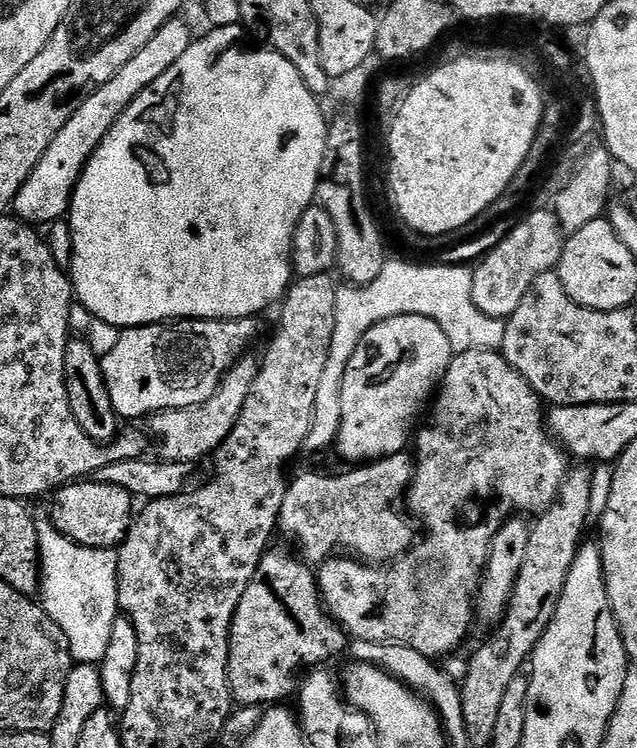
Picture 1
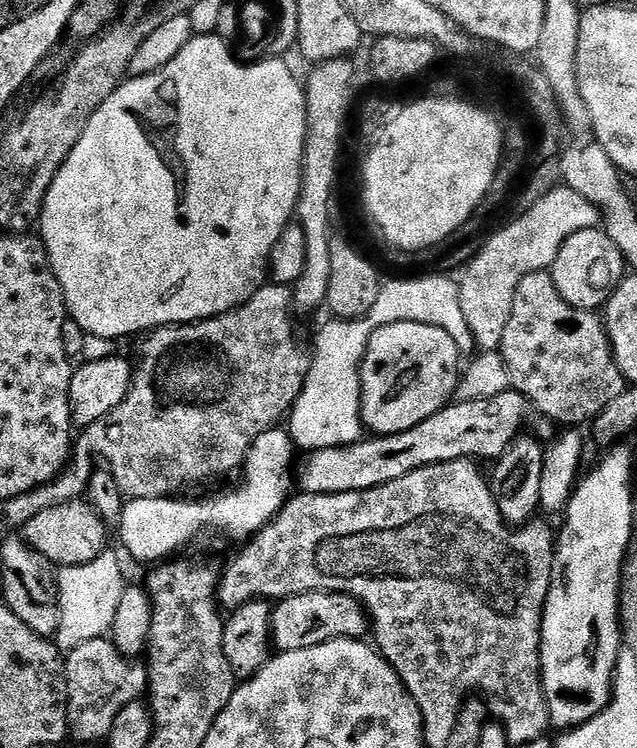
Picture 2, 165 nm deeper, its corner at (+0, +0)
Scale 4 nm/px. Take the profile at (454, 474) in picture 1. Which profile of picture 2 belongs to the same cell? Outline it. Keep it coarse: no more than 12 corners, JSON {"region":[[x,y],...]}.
{"region":[[307,592],[272,610],[277,653],[359,640],[370,621],[353,596]]}

